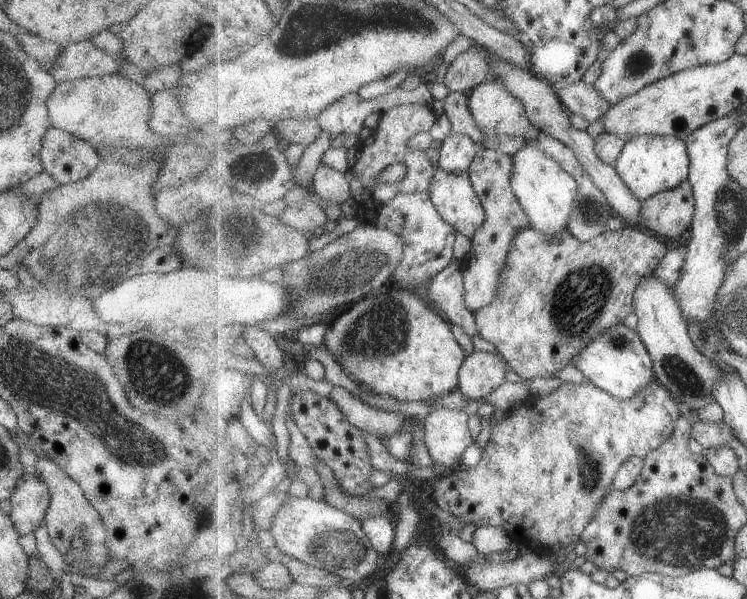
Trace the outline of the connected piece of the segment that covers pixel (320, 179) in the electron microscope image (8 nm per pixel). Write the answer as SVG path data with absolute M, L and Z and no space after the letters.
M319 165L313 185L315 194L321 199L343 204L347 198L351 198L350 178L346 173L339 172L335 168Z

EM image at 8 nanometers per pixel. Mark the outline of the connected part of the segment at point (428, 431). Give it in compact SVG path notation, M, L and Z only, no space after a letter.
M436 408L424 418L424 444L434 463L446 467L444 473L459 471L465 450L476 442L469 428L473 414L471 408Z

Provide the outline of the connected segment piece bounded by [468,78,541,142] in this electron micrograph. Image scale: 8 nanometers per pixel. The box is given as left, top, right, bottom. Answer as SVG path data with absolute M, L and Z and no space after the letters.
M495 78L495 80L484 80L477 88L474 88L469 95L471 112L477 121L479 130L486 136L520 136L528 141L537 142L541 130L536 127L528 117L525 103L521 98L513 96L507 88L505 82Z

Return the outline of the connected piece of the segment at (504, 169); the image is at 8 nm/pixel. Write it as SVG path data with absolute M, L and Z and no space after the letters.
M482 147L469 168L473 186L487 213L485 224L473 236L470 250L463 258L465 304L473 312L484 309L497 298L501 277L504 276L505 266L509 264L513 241L521 230L531 228L532 220L513 190L513 164L513 153L503 154L501 151Z

